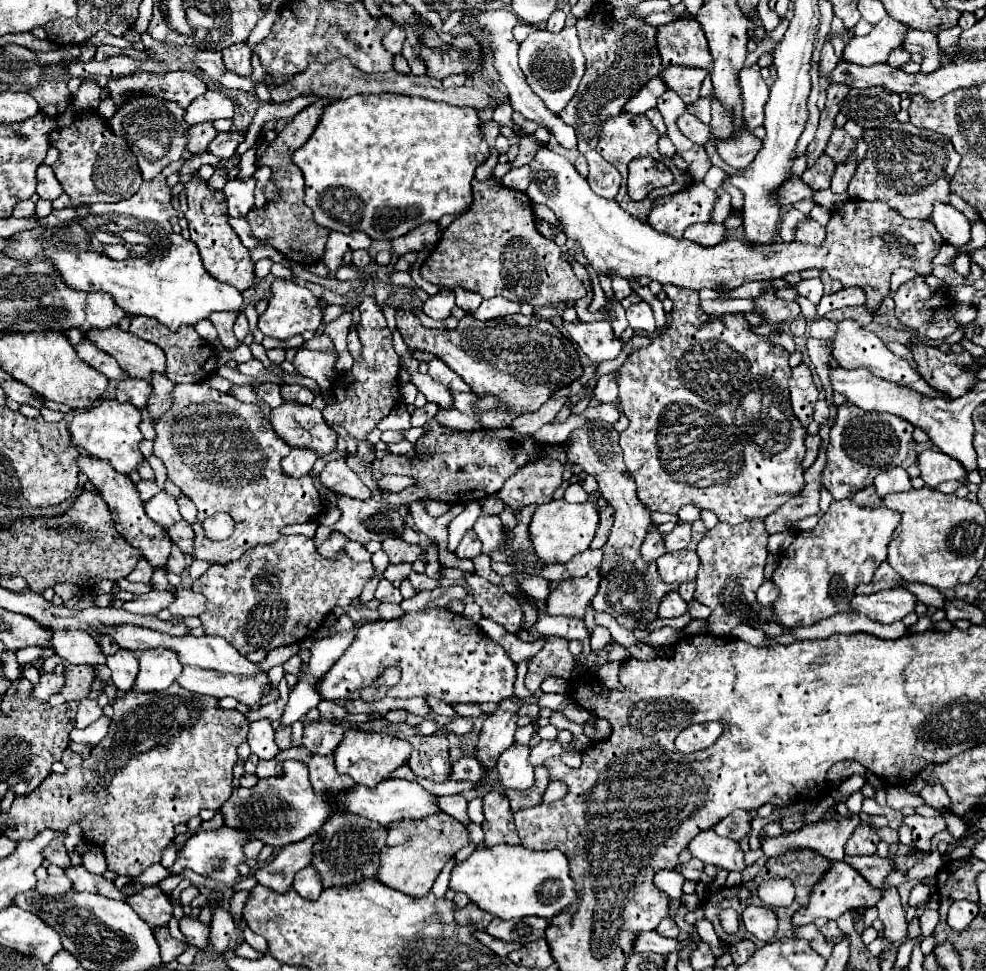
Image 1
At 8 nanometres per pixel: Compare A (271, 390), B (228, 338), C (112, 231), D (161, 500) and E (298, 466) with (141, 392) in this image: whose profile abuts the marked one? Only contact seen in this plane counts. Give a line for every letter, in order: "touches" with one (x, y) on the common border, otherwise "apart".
A: apart
B: apart
C: apart
D: apart
E: apart

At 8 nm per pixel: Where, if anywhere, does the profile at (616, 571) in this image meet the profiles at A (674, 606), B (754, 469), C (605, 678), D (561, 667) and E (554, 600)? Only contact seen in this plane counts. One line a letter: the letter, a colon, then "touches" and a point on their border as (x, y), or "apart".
A: touches (662, 600)
B: touches (631, 475)
C: apart
D: apart
E: touches (598, 585)

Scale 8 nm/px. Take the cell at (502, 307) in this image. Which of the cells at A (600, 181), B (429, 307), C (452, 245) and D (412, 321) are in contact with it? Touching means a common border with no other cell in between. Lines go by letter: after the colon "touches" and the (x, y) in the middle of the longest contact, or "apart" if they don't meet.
A: apart
B: apart
C: touches (503, 297)
D: touches (492, 319)

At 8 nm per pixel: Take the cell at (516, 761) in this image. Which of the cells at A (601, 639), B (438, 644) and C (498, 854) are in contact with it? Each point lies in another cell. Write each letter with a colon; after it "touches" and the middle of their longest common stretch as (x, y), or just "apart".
A: apart
B: apart
C: apart

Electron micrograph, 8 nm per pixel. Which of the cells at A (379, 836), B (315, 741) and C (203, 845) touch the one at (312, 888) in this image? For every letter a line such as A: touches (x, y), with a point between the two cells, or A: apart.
A: touches (319, 875)
B: apart
C: apart

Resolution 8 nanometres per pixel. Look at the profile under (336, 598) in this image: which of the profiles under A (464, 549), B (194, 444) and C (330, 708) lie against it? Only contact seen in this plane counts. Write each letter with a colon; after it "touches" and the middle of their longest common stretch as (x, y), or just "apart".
A: apart
B: touches (245, 551)
C: apart

